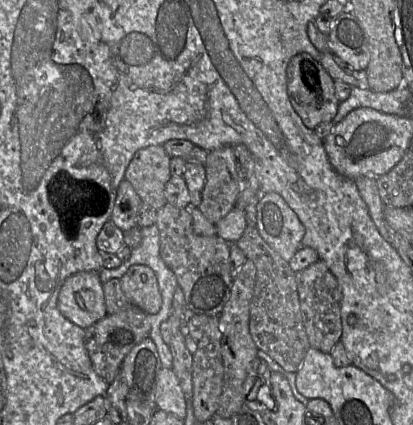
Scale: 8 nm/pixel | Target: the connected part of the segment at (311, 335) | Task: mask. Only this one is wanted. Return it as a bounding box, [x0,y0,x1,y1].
[296,260,342,353]

